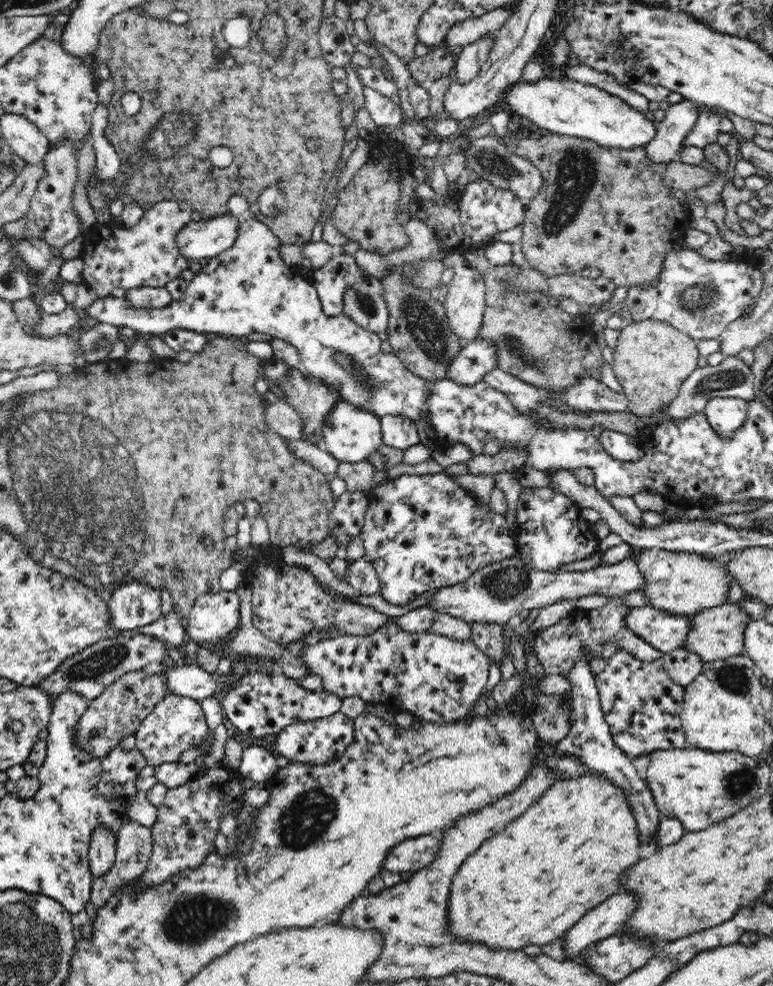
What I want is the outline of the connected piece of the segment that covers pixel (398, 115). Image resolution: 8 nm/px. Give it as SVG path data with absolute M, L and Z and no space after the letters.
M357 70L356 75L364 89L365 108L380 129L396 126L405 120L403 109L394 100L386 98L386 96L376 92L376 90L372 90L372 88L368 88L363 83Z

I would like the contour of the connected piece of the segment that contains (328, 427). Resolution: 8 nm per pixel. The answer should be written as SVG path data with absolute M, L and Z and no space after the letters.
M338 401L326 414L322 430L324 449L340 462L366 461L383 444L380 419L368 411L360 410L346 402Z

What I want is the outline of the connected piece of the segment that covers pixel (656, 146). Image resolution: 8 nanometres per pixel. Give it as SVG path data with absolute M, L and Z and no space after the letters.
M684 99L670 105L664 120L656 123L656 138L645 145L648 161L668 165L676 160L685 137L694 129L700 116L698 105Z

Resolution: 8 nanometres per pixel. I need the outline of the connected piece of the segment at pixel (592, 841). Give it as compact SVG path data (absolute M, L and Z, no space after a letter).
M586 773L575 779L556 781L532 806L528 807L518 818L508 823L504 830L495 834L492 838L484 841L477 850L468 856L456 870L450 886L448 896L448 935L454 935L458 941L468 943L480 943L488 949L522 950L529 944L544 946L554 940L564 937L565 932L570 930L590 909L598 906L607 898L620 891L620 878L626 868L630 868L639 860L640 839L636 821L632 816L632 809L622 793L620 787L616 787L604 774Z

